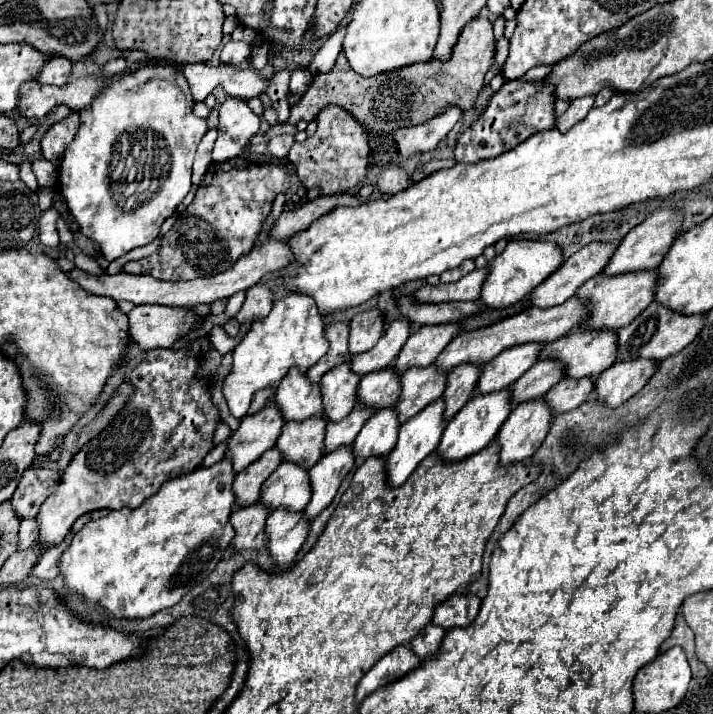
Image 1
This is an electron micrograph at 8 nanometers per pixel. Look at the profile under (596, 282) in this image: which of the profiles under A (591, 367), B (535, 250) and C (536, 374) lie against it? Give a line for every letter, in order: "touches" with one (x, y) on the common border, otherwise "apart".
A: touches (597, 330)
B: apart
C: apart

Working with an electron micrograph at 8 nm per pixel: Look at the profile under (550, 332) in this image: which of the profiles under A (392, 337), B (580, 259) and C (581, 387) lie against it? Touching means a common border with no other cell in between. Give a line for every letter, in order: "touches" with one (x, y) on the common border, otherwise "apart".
A: apart
B: touches (553, 305)
C: apart

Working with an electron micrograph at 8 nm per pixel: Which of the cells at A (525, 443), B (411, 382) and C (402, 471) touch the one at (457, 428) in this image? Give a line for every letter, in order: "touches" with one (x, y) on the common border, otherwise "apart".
A: touches (504, 422)
B: apart
C: touches (441, 435)

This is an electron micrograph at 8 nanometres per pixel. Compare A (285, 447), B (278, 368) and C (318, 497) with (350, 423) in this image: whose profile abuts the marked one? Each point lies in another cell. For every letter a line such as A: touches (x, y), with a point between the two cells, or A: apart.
A: touches (324, 438)
B: apart
C: touches (338, 448)

